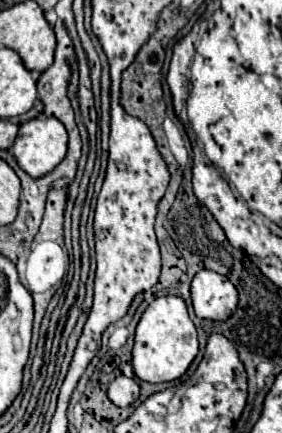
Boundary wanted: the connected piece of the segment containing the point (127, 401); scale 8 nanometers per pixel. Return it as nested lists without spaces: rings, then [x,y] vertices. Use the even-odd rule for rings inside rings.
[[[119,376],[109,384],[109,398],[113,404],[117,404],[119,408],[127,408],[131,406],[137,398],[139,398],[139,384],[133,378],[127,376]]]

